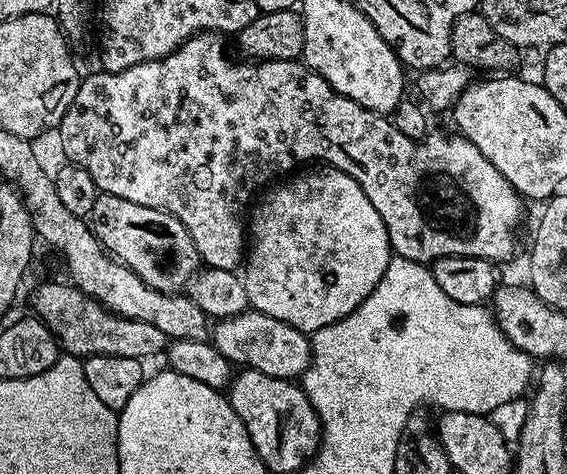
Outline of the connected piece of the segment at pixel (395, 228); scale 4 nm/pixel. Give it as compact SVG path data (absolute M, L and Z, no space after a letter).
M200 32L180 45L175 52L170 52L159 60L140 62L131 69L121 70L119 73L110 73L95 70L90 77L83 79L76 90L76 98L72 98L72 106L64 114L61 124L56 129L56 135L62 139L62 148L66 151L65 159L71 164L79 164L88 174L92 174L92 182L96 182L99 193L116 198L128 198L128 202L136 202L140 206L152 206L162 212L172 214L188 230L188 234L198 250L201 261L207 268L219 268L229 272L241 269L244 264L244 253L248 248L248 228L242 224L242 215L251 207L255 199L254 191L261 184L269 185L273 176L302 164L305 160L323 160L323 165L331 169L348 174L368 194L368 202L376 206L376 214L384 222L388 230L391 249L397 255L415 260L417 264L429 265L431 262L448 258L449 256L463 256L464 258L486 259L493 262L506 260L514 252L514 243L518 240L518 223L522 220L523 197L518 195L508 178L480 154L480 150L472 141L461 134L445 136L442 132L431 131L426 139L413 140L400 130L396 130L393 119L387 118L381 112L373 112L356 102L352 98L344 98L320 74L316 74L305 63L298 60L259 60L237 64L226 57L226 48L222 45L223 37L216 32Z

